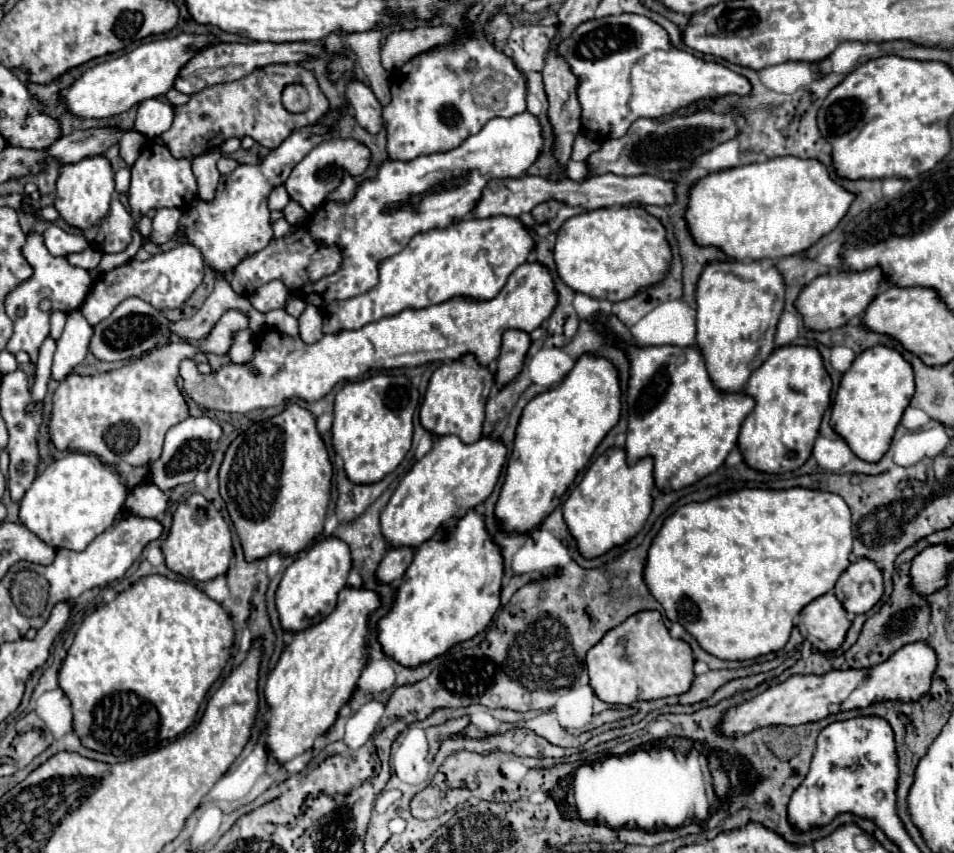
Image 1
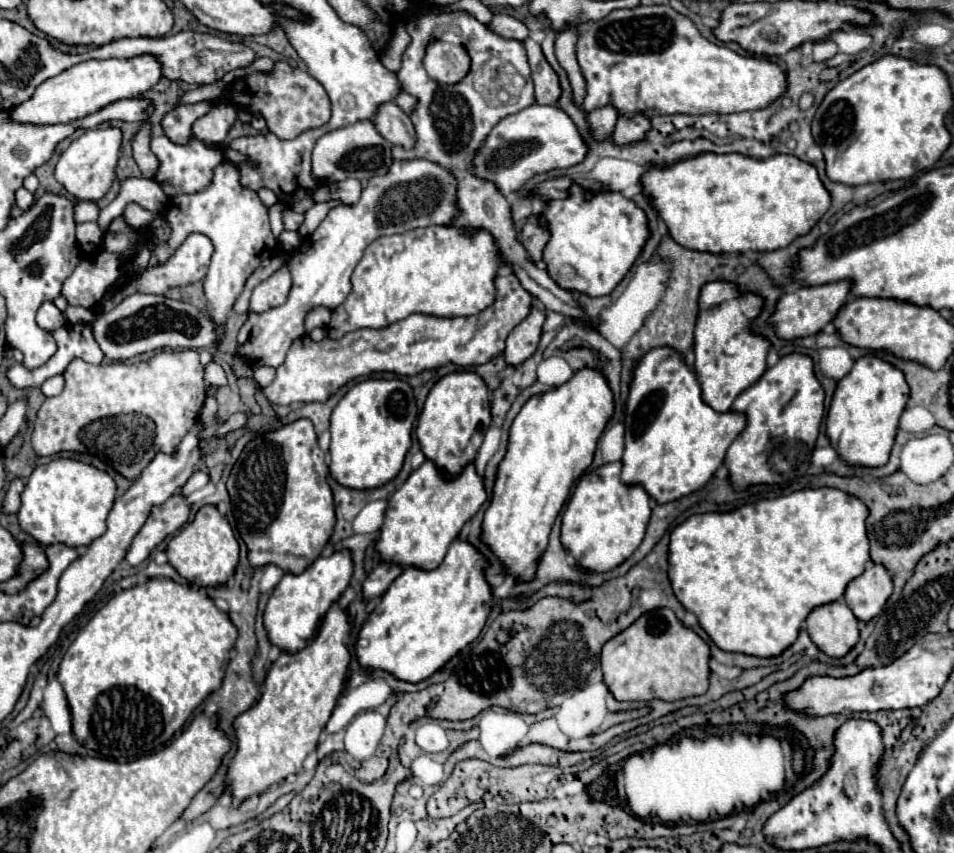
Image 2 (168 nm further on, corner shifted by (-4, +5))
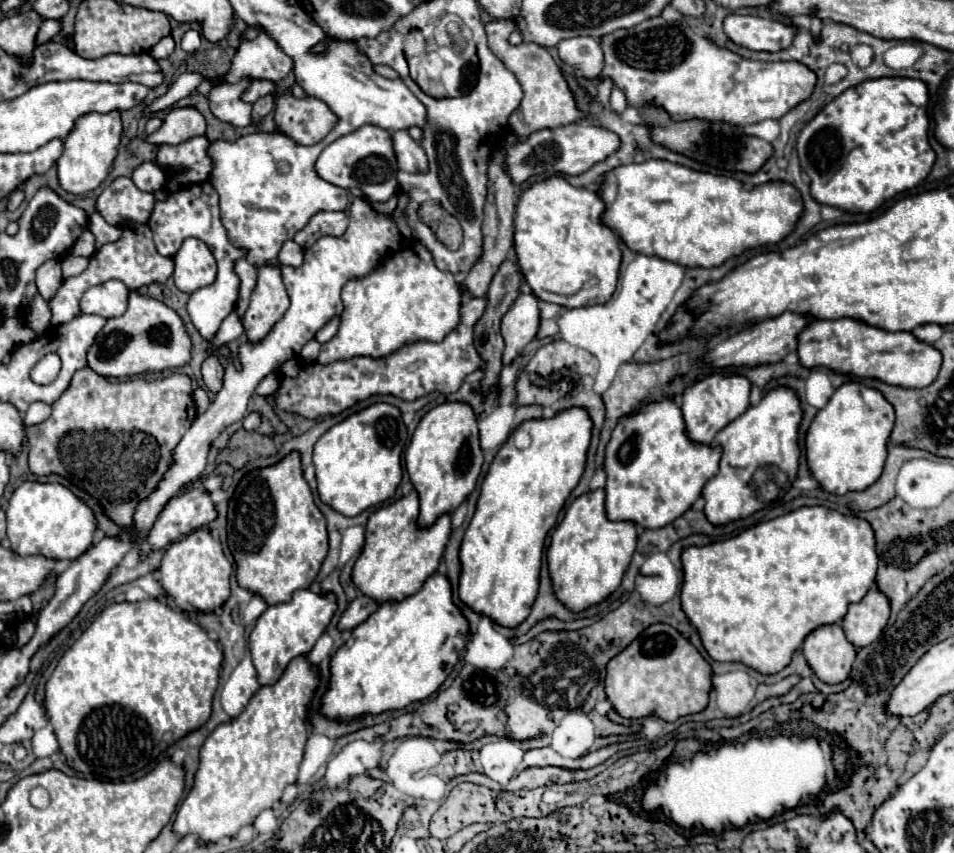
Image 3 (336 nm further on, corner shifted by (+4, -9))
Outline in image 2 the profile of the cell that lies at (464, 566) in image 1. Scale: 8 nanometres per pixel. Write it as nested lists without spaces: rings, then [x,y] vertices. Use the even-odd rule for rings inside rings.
[[[455,540],[443,562],[431,570],[417,570],[417,568],[405,568],[401,576],[389,586],[389,590],[383,594],[381,602],[375,606],[375,610],[369,614],[365,620],[363,628],[359,630],[357,640],[365,638],[369,642],[367,648],[361,650],[361,646],[355,644],[355,654],[359,660],[361,670],[365,672],[375,672],[383,670],[393,674],[397,680],[403,682],[423,682],[437,670],[441,670],[459,650],[463,650],[467,644],[471,644],[483,630],[485,620],[491,612],[491,588],[483,578],[483,568],[485,568],[485,558],[467,542]]]

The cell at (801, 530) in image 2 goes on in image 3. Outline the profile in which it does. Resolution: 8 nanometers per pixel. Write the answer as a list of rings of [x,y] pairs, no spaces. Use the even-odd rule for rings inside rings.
[[[803,506],[797,508],[793,512],[787,512],[779,518],[773,518],[769,522],[759,522],[747,530],[743,530],[741,534],[727,538],[727,540],[719,540],[719,542],[711,542],[707,546],[687,546],[681,552],[681,564],[683,564],[683,584],[681,584],[681,608],[687,614],[689,622],[697,628],[701,642],[707,650],[707,654],[717,660],[717,662],[741,662],[761,674],[777,674],[779,670],[783,670],[789,662],[795,650],[801,648],[803,638],[823,626],[823,624],[835,624],[841,622],[847,606],[851,602],[857,602],[865,596],[865,592],[869,590],[869,586],[875,582],[875,572],[877,572],[877,552],[875,552],[875,540],[873,540],[873,530],[869,526],[867,520],[857,518],[857,516],[845,516],[837,510],[825,508],[825,506]]]

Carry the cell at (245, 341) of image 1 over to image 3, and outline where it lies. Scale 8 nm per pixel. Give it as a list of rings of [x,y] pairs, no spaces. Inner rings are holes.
[[[277,374],[267,376],[267,378],[257,386],[257,394],[259,394],[259,396],[271,396],[271,394],[277,390],[277,384],[279,384]]]

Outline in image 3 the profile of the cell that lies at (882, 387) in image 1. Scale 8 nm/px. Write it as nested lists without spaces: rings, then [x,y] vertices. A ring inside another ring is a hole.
[[[845,382],[843,386],[839,386],[831,396],[829,404],[817,412],[805,440],[807,464],[813,476],[817,478],[819,486],[831,494],[847,494],[853,490],[865,490],[871,484],[875,484],[883,472],[887,442],[889,442],[893,424],[895,424],[895,410],[879,390],[869,388],[861,382]]]

